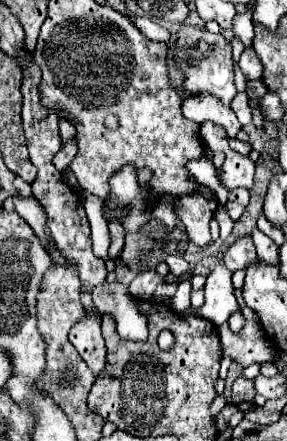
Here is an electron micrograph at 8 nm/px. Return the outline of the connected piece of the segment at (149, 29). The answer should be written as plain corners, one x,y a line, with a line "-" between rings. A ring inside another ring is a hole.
137,16
135,18
135,26
149,38
149,40
157,40
157,42
167,42
169,40
169,30
165,30
163,26
159,26
157,22
153,22
147,16

